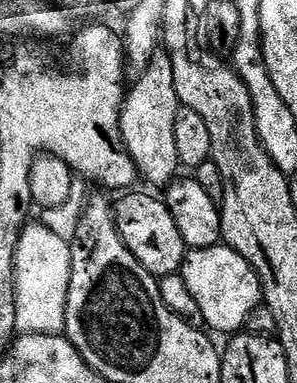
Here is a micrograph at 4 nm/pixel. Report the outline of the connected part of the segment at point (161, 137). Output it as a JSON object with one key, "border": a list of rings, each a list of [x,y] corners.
{"border":[[[157,53],[142,68],[135,88],[130,88],[121,108],[120,132],[122,145],[130,153],[140,176],[151,183],[167,185],[180,174],[181,164],[177,157],[177,133],[173,133],[173,121],[180,109],[177,89],[173,85],[173,61],[170,54]]]}

